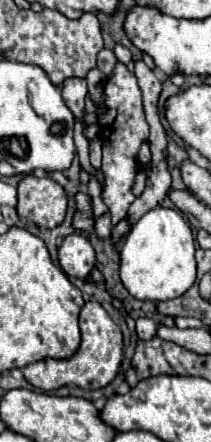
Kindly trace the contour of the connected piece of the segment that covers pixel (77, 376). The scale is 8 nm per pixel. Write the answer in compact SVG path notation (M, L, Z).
M89 301L83 305L81 315L79 315L79 327L81 327L81 345L73 357L41 359L37 363L23 367L23 375L33 387L43 389L43 391L53 391L63 385L77 385L81 389L99 389L115 379L119 363L123 359L121 329L115 325L115 321L97 301Z

